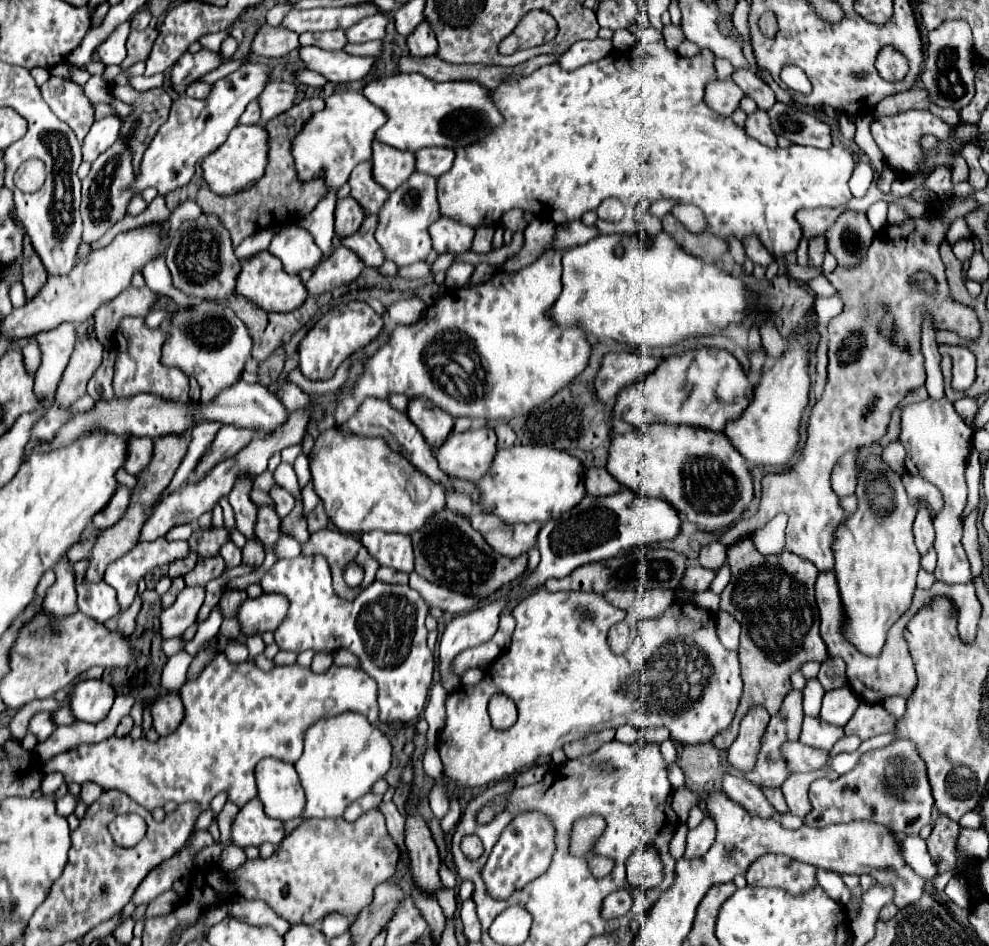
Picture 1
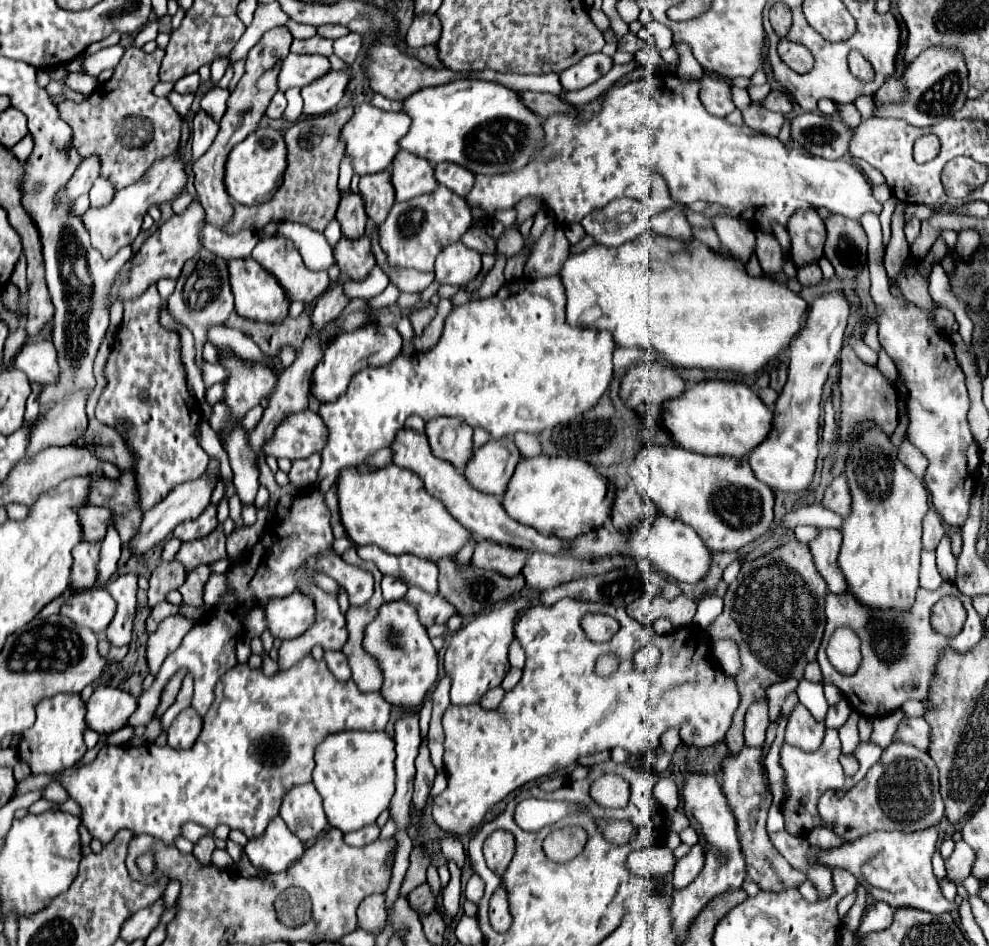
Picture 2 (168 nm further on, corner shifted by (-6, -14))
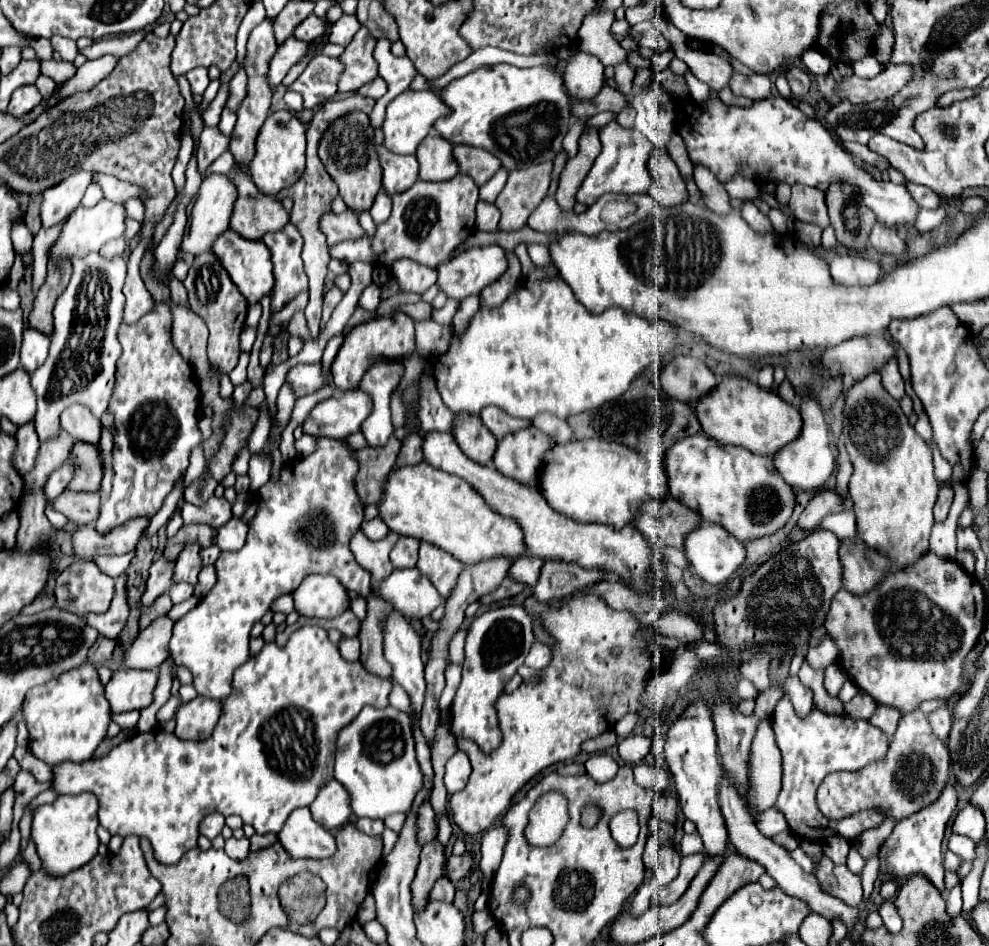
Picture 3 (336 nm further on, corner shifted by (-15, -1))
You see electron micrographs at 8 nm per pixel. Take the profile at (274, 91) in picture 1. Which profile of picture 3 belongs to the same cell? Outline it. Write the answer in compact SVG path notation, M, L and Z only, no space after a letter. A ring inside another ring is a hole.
M360 26L354 40L346 46L340 60L344 62L344 72L340 76L340 92L354 92L356 88L372 82L378 76L378 64L372 56L376 40L368 34L366 26Z

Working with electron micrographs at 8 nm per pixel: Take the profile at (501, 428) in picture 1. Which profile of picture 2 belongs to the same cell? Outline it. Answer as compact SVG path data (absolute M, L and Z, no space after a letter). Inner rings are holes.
M515 433L515 445L519 447L519 451L523 451L523 457L535 457L541 453L541 443L537 435Z

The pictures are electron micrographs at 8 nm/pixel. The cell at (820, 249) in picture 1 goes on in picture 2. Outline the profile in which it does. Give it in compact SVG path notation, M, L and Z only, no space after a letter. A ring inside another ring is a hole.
M811 263L811 265L803 267L803 269L799 269L799 281L801 281L803 287L815 287L815 285L819 285L823 281L823 273L821 273L819 265Z

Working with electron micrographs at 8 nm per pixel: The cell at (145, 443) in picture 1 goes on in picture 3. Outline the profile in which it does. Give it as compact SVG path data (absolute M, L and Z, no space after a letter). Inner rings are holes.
M68 406L60 414L60 426L74 438L96 444L100 438L100 422L86 406Z

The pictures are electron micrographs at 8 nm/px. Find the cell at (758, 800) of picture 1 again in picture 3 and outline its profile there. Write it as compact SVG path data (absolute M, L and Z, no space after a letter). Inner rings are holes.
M822 856L818 864L816 878L824 892L834 894L836 898L844 900L848 906L858 906L862 900L862 882L860 876L852 874L846 866L834 864L830 858Z

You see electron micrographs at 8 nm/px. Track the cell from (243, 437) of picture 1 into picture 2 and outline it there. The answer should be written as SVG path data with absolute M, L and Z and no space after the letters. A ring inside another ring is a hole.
M201 475L199 479L191 481L191 483L181 483L179 487L175 487L175 491L171 491L171 495L167 495L167 499L163 499L161 503L157 503L155 507L151 507L151 511L147 511L143 515L143 521L141 521L141 529L139 533L135 535L135 539L131 541L131 551L135 555L139 553L145 553L149 551L153 545L157 545L159 541L171 537L171 531L183 523L183 521L189 521L189 519L197 519L203 509L209 505L211 501L211 495L215 491L215 485L217 485L217 479L209 479L209 475Z

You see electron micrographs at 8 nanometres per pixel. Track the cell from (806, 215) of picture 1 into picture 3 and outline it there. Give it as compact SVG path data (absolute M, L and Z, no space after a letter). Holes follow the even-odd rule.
M792 186L792 196L790 196L788 206L800 222L816 224L820 228L830 226L828 212L826 212L826 202L824 202L824 192L820 188Z

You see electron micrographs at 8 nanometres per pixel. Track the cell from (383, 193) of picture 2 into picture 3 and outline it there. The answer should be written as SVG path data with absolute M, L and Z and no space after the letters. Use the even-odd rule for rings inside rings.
M378 146L378 154L380 154L382 170L384 170L382 188L386 190L386 194L390 196L400 194L418 180L418 162L414 154L410 156L392 154L386 146Z

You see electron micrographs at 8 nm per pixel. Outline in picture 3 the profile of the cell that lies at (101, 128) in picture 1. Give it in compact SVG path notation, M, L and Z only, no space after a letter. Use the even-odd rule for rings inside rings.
M78 172L42 192L40 204L42 228L50 228L64 222L72 214L72 210L80 206L84 190L90 184L90 178L92 178L90 172Z

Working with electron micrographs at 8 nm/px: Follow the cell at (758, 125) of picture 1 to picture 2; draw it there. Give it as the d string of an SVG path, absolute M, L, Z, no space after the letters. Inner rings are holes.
M751 103L743 111L743 121L753 131L761 131L763 135L777 137L779 131L781 131L781 127L783 127L783 123L785 123L785 117L779 115L779 113L771 113L771 111L759 107L757 103Z

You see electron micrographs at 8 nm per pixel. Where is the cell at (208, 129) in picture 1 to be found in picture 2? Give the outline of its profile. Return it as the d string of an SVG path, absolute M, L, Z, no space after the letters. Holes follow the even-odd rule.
M171 153L163 159L157 159L151 169L147 171L147 175L143 175L143 179L139 183L133 183L121 191L115 193L113 201L107 207L101 209L87 209L83 213L83 223L91 235L91 245L105 257L111 259L111 255L115 255L121 247L133 243L133 239L139 235L141 231L141 223L143 223L143 215L147 213L147 209L151 205L163 205L173 201L179 193L185 191L187 187L187 171L185 171L185 163L179 155Z

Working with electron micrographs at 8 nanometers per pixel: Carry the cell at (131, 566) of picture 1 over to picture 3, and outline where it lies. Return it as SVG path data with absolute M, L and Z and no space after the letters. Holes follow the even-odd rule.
M126 576L116 578L116 594L106 614L86 614L84 616L88 626L96 628L104 638L116 638L128 618L128 604L126 604Z

